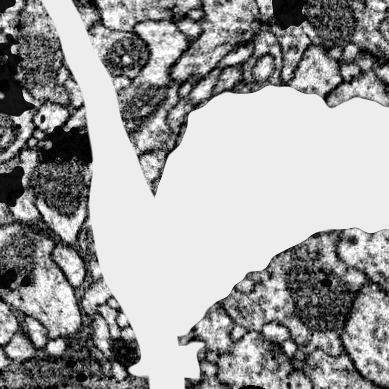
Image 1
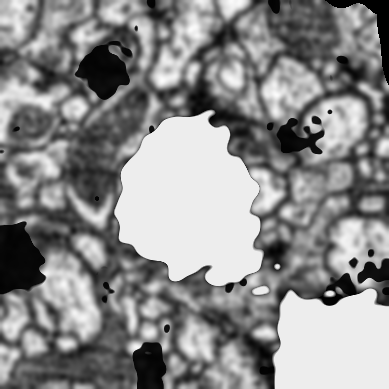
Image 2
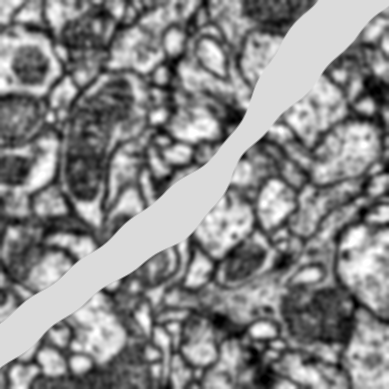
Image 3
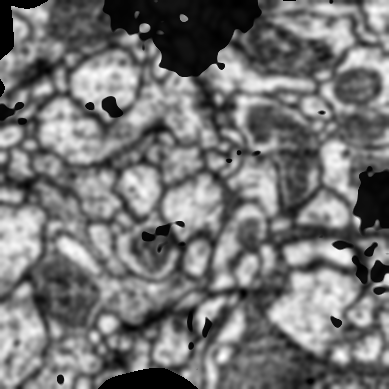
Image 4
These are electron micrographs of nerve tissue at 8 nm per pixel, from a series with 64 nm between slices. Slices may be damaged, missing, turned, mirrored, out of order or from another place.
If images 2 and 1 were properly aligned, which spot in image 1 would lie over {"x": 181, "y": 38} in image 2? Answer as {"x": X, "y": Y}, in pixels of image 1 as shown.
{"x": 211, "y": 34}

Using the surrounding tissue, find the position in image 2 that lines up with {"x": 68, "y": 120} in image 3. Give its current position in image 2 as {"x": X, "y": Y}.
{"x": 80, "y": 131}

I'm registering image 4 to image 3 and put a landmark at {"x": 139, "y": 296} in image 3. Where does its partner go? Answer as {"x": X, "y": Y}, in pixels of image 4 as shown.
{"x": 258, "y": 264}

